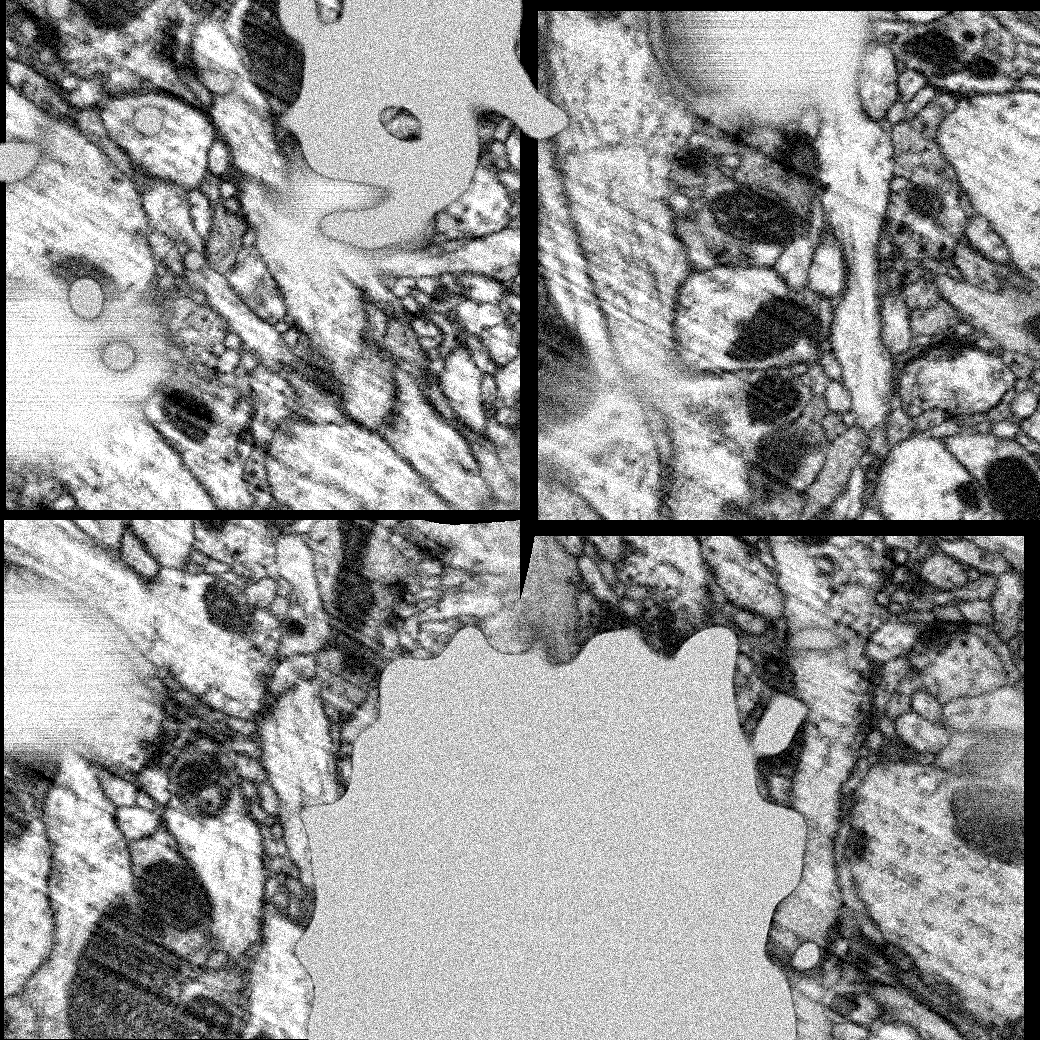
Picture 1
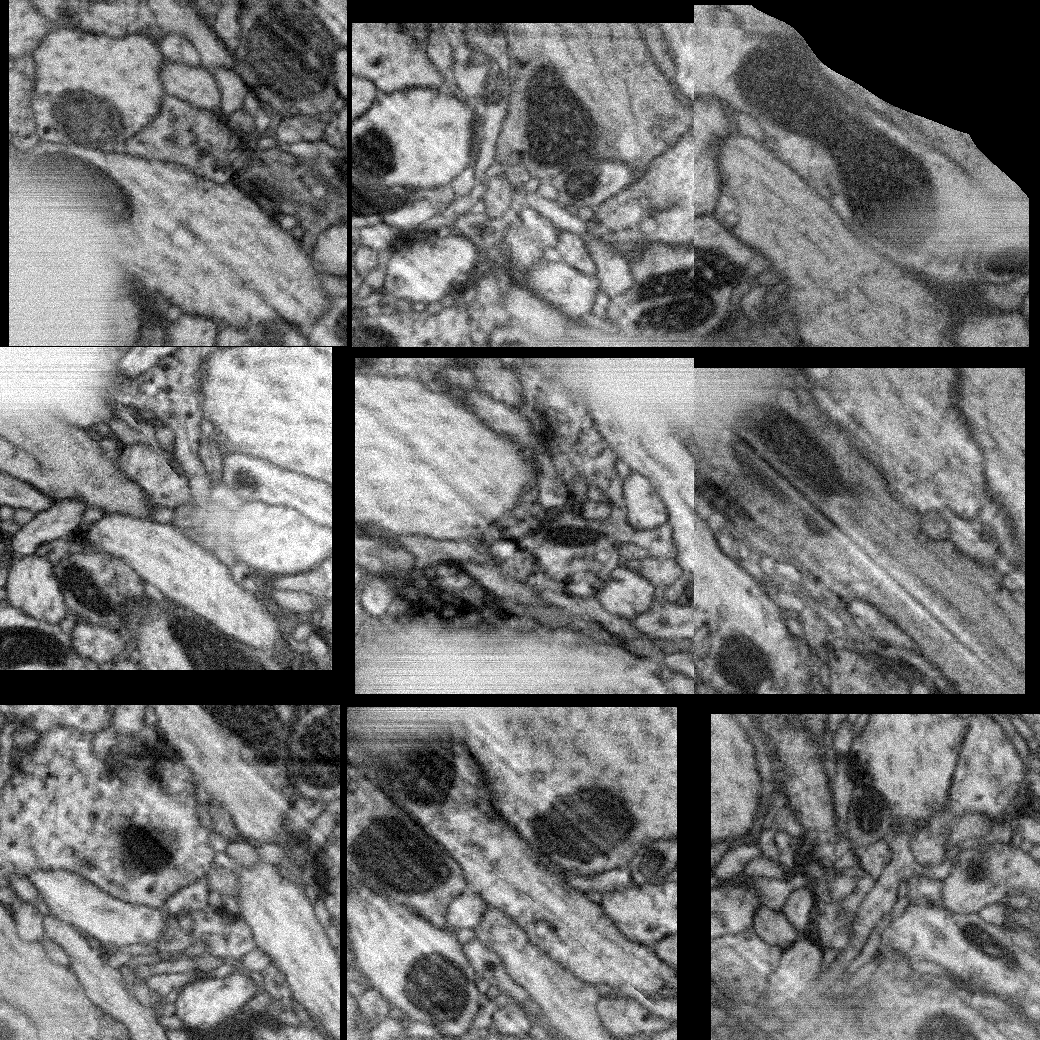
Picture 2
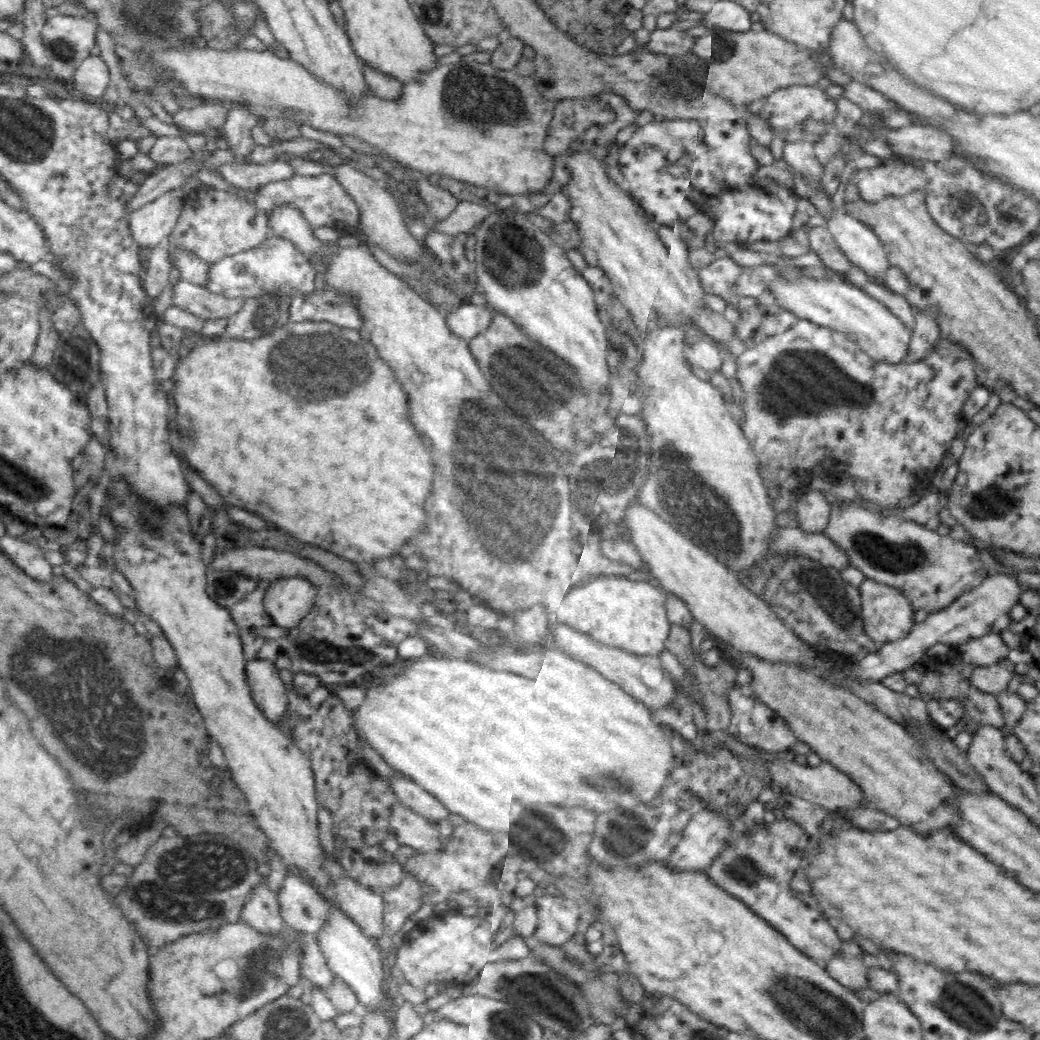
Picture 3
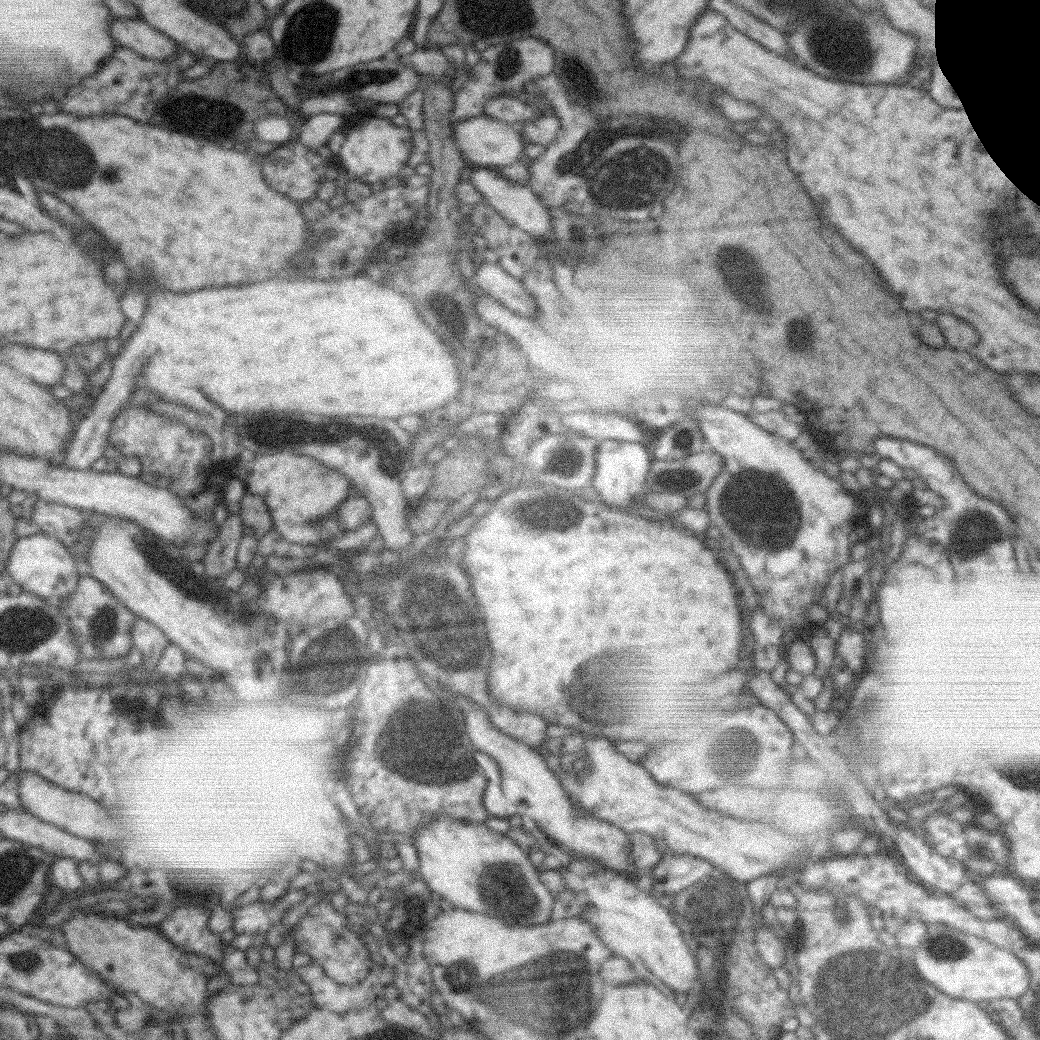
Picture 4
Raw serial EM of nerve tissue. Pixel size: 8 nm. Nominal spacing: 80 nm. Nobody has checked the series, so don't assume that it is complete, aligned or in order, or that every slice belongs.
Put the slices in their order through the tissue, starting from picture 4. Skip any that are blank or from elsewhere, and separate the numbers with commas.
4, 2, 3, 1

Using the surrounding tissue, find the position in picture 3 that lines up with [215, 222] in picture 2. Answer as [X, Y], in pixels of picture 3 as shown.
[672, 957]

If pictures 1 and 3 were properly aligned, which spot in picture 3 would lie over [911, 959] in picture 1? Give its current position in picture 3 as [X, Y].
[276, 518]

